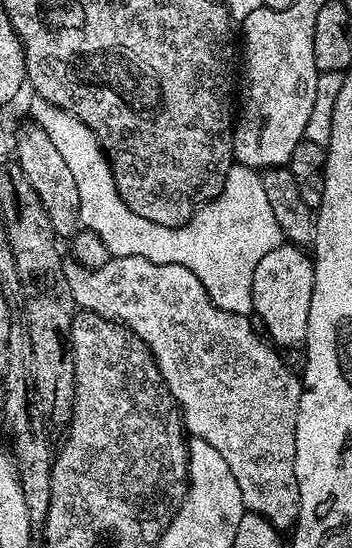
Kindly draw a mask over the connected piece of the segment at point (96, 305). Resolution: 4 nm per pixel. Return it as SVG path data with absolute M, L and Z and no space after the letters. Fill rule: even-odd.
M124 255L111 257L97 270L70 262L64 272L79 309L123 324L151 350L164 385L176 399L187 435L210 442L210 446L230 462L230 474L234 474L242 490L245 509L268 520L277 530L291 529L300 505L294 454L302 380L289 370L283 355L259 331L252 329L248 316L230 314L218 307L199 278L184 266L154 263L140 255Z

